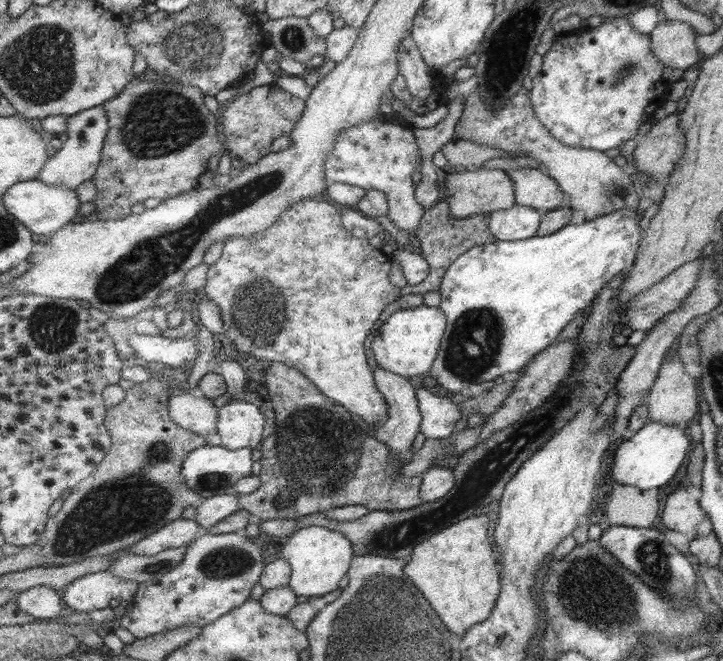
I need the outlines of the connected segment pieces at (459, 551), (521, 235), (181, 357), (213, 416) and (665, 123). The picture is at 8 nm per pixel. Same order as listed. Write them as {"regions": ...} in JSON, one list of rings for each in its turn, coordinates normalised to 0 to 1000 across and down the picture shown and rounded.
{"regions":[[[[674,779],[647,781],[582,820],[560,855],[560,871],[589,896],[589,908],[600,914],[615,949],[635,962],[676,936],[689,899],[693,899],[693,865],[686,853],[687,838],[675,820],[675,796],[678,785]]],[[[712,312],[678,322],[678,351],[693,365],[715,365],[739,359],[747,348],[750,321],[739,315]]],[[[187,502],[180,505],[176,517],[187,533],[187,543],[198,542],[203,551],[217,549],[235,561],[238,557],[253,555],[260,548],[270,548],[274,542],[272,504],[237,514],[223,507],[198,508]]],[[[257,592],[235,604],[235,625],[246,643],[278,661],[300,654],[302,617],[293,604],[275,602]]],[[[931,171],[903,185],[899,200],[881,212],[876,228],[877,248],[884,257],[878,259],[880,265],[902,266],[896,272],[907,272],[932,260],[949,224],[947,198],[939,191],[941,177],[942,172]]]]}

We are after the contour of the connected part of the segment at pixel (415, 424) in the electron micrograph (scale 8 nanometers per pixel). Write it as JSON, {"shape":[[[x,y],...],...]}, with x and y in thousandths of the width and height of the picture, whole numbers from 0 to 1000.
{"shape":[[[521,554],[516,563],[520,569],[521,587],[527,590],[527,595],[533,601],[533,605],[538,608],[539,614],[537,634],[516,652],[517,660],[520,660],[523,666],[534,670],[538,681],[545,684],[548,690],[553,690],[557,702],[563,702],[570,696],[570,690],[573,688],[570,669],[575,666],[582,643],[582,623],[580,622],[575,592],[566,573],[553,569],[553,566],[545,566],[545,563],[531,560],[531,557],[526,557],[526,554]]]}

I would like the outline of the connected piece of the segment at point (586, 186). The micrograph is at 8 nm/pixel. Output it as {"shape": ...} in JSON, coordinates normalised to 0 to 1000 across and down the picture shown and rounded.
{"shape":[[[725,133],[694,165],[678,165],[676,159],[665,151],[661,139],[650,142],[640,160],[631,210],[680,222],[694,236],[710,230],[711,236],[736,238],[747,244],[744,256],[758,262],[775,280],[783,295],[783,310],[791,318],[808,321],[809,333],[822,333],[864,316],[882,316],[882,281],[874,278],[871,263],[858,257],[835,230],[794,224],[793,219],[766,209],[748,188],[743,166],[737,163],[733,139]]]}

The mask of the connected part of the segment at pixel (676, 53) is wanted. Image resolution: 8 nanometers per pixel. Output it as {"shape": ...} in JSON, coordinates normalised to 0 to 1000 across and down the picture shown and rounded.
{"shape":[[[939,30],[913,32],[900,48],[903,79],[920,103],[946,106],[963,101],[968,88],[960,64],[960,39]]]}

